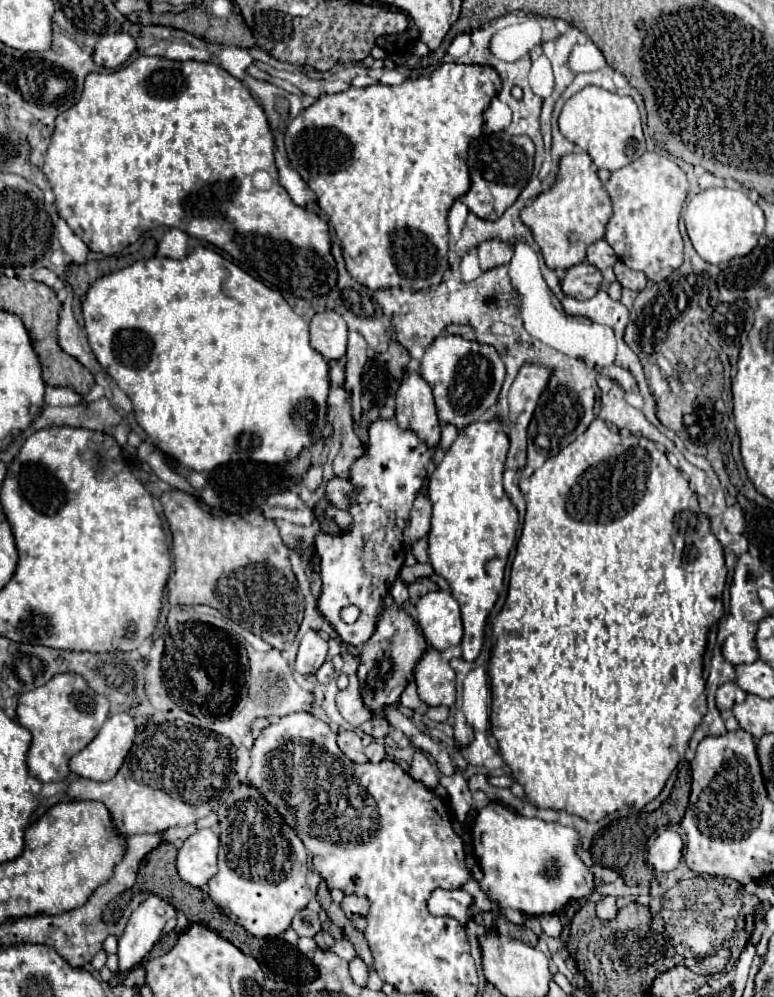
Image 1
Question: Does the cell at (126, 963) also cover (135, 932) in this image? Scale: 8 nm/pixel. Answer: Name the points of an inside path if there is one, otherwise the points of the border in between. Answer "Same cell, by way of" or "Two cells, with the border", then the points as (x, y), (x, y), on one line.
Same cell, by way of (126, 954)

